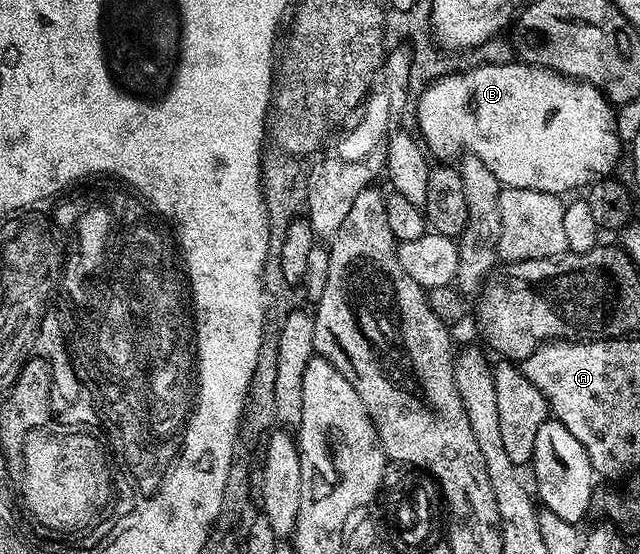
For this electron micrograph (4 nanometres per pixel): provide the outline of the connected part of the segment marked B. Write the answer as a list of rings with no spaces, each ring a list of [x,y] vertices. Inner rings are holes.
[[[516,63],[517,65],[481,65],[478,69],[469,69],[466,73],[461,73],[462,71],[454,71],[451,73],[446,73],[444,75],[438,76],[436,79],[429,82],[426,85],[425,90],[416,98],[417,100],[417,129],[416,132],[419,134],[420,140],[423,142],[424,148],[428,150],[430,154],[434,158],[437,159],[445,159],[448,153],[457,153],[460,154],[464,151],[466,154],[478,157],[479,159],[483,159],[483,163],[487,163],[487,167],[491,167],[491,171],[495,175],[495,179],[499,179],[501,181],[502,186],[508,187],[510,189],[530,189],[531,191],[543,191],[544,193],[555,193],[558,195],[566,195],[565,193],[569,193],[572,189],[577,189],[580,185],[583,187],[588,186],[590,183],[596,181],[598,178],[608,178],[610,174],[613,173],[613,164],[616,163],[617,160],[621,157],[621,137],[617,134],[617,121],[613,118],[613,112],[615,112],[614,106],[610,103],[608,99],[606,99],[603,94],[601,94],[597,88],[593,85],[589,85],[586,81],[575,81],[572,77],[564,77],[561,73],[556,73],[555,71],[551,71],[550,69],[544,69],[542,65],[526,65],[524,63]]]

